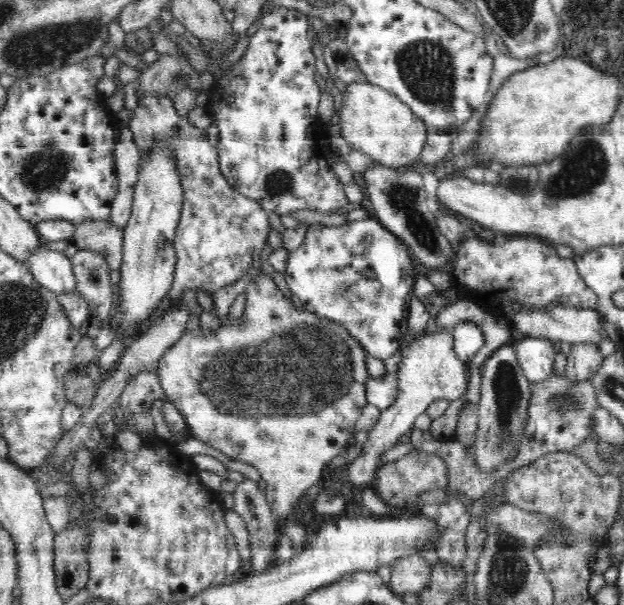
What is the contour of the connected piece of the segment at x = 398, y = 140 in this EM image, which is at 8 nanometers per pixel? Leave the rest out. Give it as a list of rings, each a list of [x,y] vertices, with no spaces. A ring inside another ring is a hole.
[[[350,83],[343,93],[344,106],[340,109],[342,138],[350,144],[353,151],[360,151],[390,168],[415,166],[420,160],[426,143],[426,134],[430,132],[424,124],[397,96],[382,87],[367,83]]]

